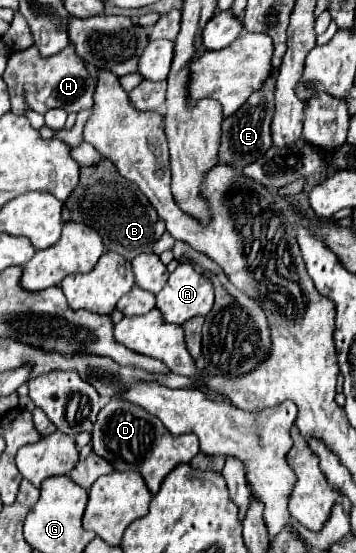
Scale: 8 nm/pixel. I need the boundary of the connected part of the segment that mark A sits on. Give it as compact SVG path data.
M180 263L168 277L166 287L156 295L156 309L162 313L162 319L172 325L182 325L196 315L208 315L212 305L212 283L198 275L190 263Z

